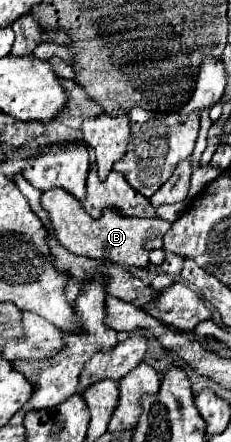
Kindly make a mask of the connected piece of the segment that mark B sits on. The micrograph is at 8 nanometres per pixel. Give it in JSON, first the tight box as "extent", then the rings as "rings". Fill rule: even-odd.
{"extent":[43,189,171,269],"rings":[[[49,189],[43,193],[43,207],[49,211],[51,223],[55,227],[57,241],[75,255],[85,255],[91,259],[109,259],[125,267],[145,269],[149,265],[149,251],[163,247],[163,235],[169,231],[171,223],[163,219],[135,219],[123,217],[113,209],[105,209],[103,217],[93,219],[83,205],[69,197],[63,189]]]}

